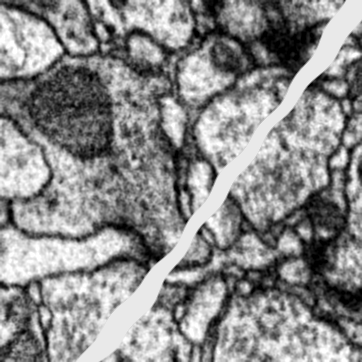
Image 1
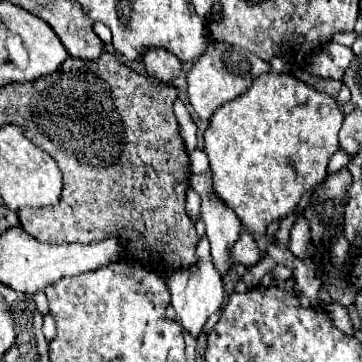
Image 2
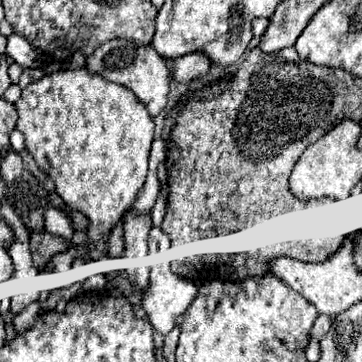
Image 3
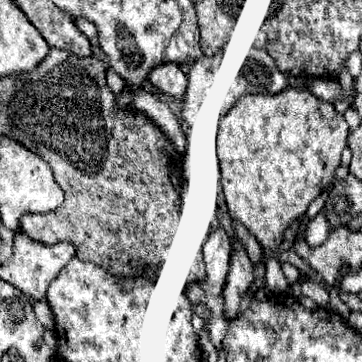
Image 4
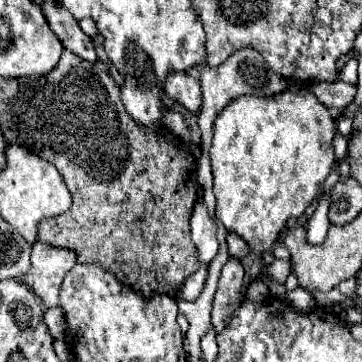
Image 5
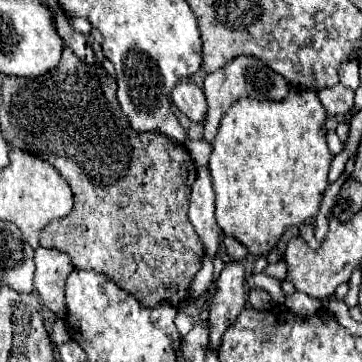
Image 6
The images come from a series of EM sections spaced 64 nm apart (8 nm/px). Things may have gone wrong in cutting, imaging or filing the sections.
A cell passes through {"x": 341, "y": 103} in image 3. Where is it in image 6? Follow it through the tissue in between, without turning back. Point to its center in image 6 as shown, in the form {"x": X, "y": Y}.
{"x": 131, "y": 191}

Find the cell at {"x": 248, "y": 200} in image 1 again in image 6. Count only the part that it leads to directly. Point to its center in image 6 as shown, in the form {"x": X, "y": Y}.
{"x": 269, "y": 165}

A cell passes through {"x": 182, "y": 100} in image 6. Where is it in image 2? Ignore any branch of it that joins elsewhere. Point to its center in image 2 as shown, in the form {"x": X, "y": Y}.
{"x": 159, "y": 64}

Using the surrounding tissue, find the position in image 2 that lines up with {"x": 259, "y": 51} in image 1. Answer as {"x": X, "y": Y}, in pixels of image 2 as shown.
{"x": 265, "y": 55}

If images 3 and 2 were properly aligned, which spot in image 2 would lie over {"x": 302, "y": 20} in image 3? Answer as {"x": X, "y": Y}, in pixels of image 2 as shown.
{"x": 57, "y": 28}

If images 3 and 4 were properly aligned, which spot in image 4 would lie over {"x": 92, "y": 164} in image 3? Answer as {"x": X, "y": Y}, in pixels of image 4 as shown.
{"x": 273, "y": 180}

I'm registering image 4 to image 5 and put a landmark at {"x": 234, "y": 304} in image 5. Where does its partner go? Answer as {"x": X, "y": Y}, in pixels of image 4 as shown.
{"x": 246, "y": 307}

